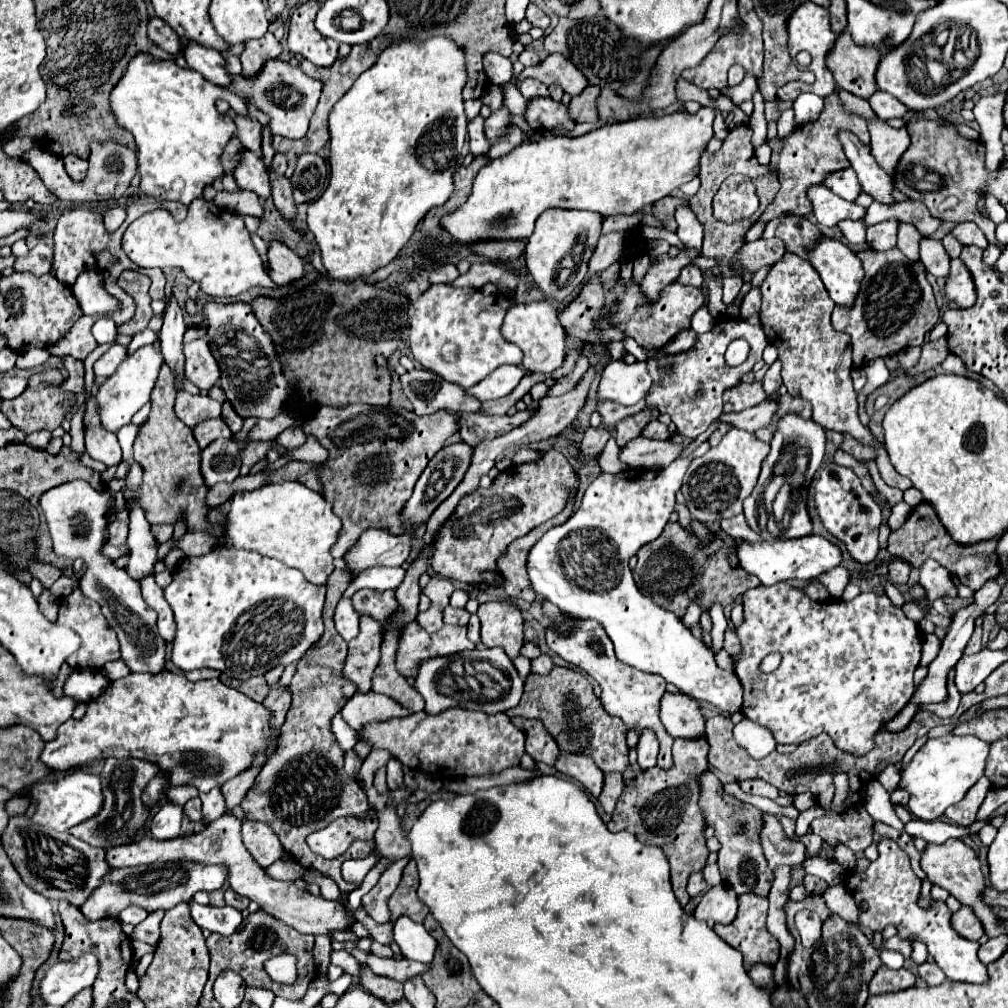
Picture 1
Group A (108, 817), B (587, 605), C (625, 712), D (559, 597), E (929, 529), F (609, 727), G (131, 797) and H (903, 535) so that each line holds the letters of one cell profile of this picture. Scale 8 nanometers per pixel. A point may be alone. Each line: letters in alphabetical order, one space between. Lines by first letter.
A G
B D
C
E H
F

